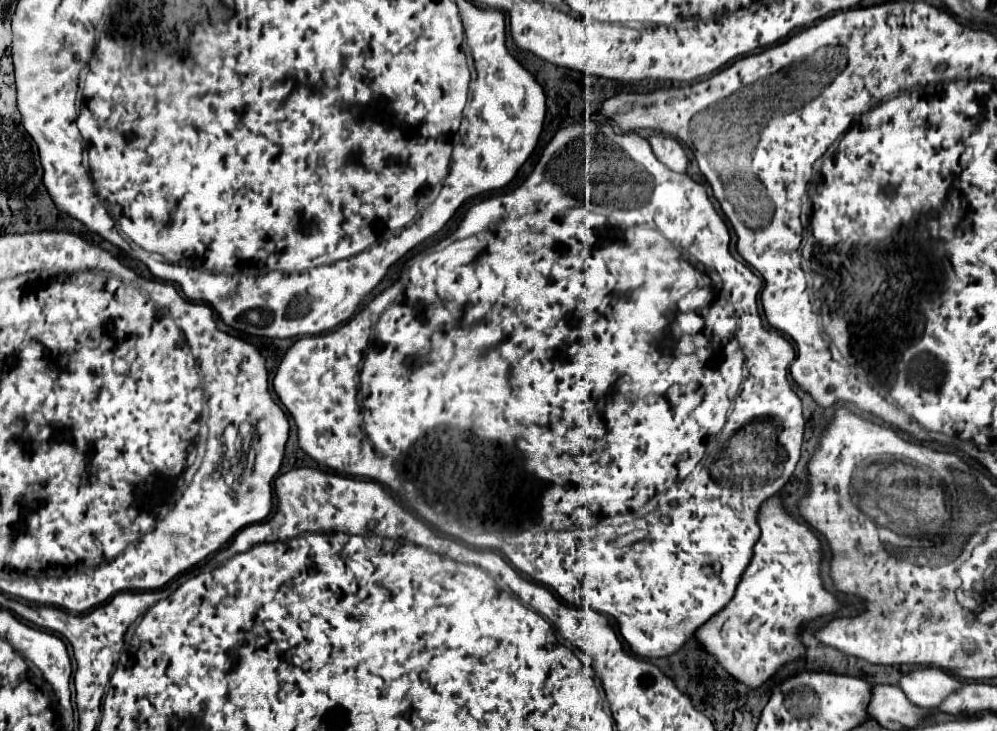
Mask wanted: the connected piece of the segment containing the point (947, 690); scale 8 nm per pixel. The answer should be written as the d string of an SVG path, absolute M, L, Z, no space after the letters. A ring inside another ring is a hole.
M927 667L927 669L915 669L903 675L899 681L899 687L915 705L937 709L951 693L959 691L963 683L941 669Z

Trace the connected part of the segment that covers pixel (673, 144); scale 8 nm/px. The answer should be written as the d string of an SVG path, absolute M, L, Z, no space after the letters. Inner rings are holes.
M653 135L649 137L649 143L651 143L653 153L659 157L659 161L667 165L671 171L675 173L687 171L687 155L677 139L665 137L665 135Z

